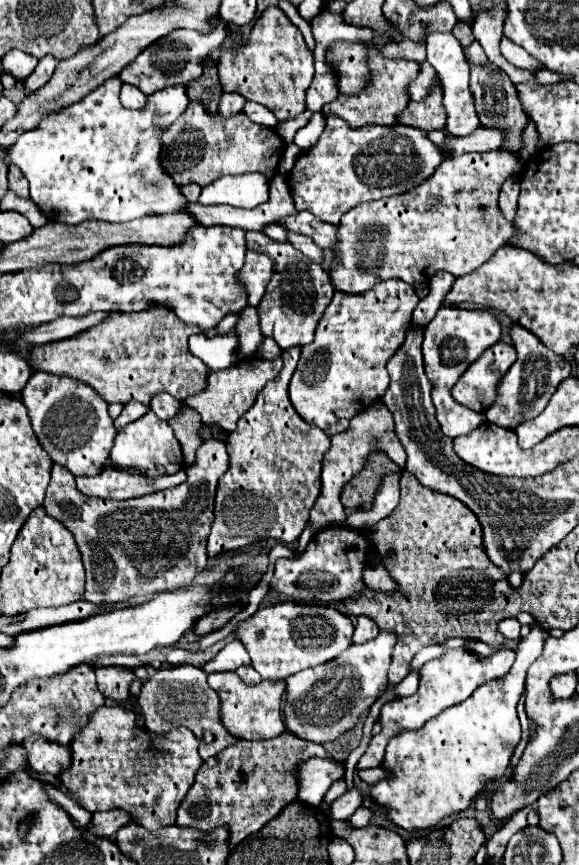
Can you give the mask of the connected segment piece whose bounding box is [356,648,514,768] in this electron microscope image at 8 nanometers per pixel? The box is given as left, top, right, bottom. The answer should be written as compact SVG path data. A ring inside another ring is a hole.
M460 648L446 650L446 654L442 654L440 658L426 662L422 666L422 678L420 678L420 686L418 686L416 694L412 694L408 698L396 698L394 702L386 702L382 706L382 712L380 712L382 732L370 740L368 750L360 758L356 768L378 768L380 764L384 764L384 752L386 752L386 744L390 742L390 738L394 738L406 730L420 730L438 712L466 700L476 690L476 686L480 686L482 682L490 682L490 680L496 680L496 678L502 678L504 674L508 674L512 662L514 662L512 650L500 650L488 658L482 658L474 652L466 652Z

